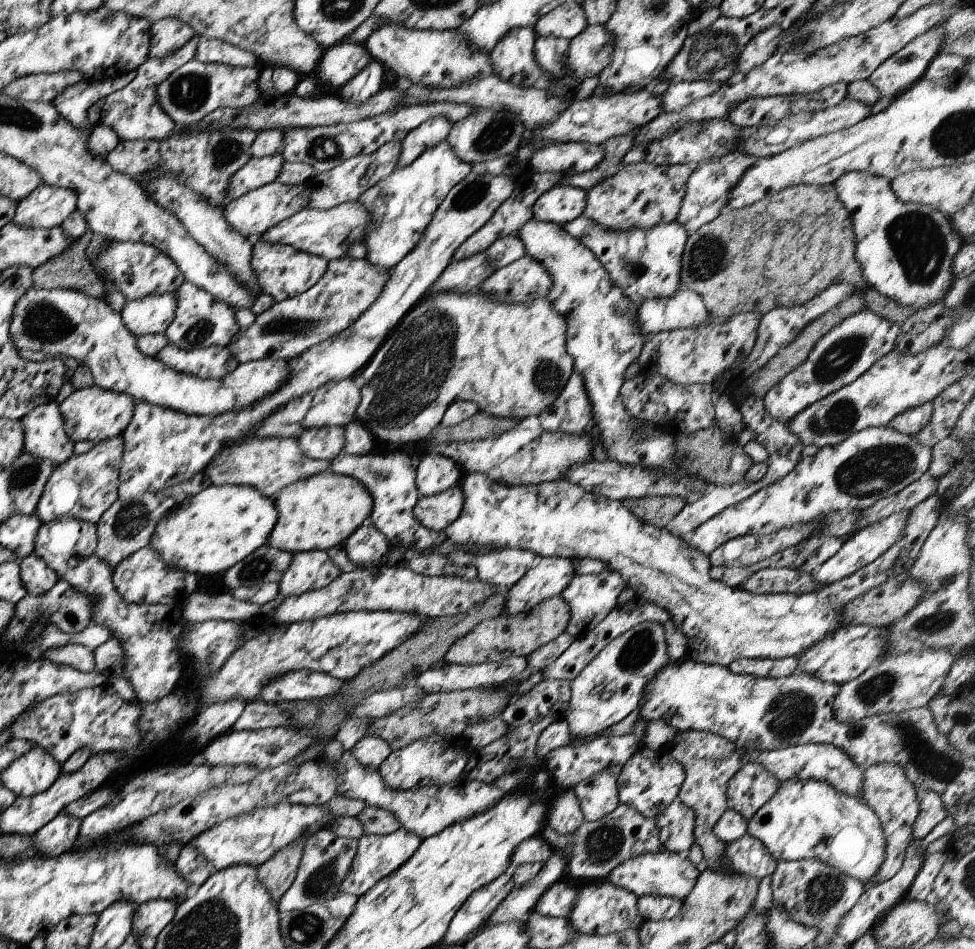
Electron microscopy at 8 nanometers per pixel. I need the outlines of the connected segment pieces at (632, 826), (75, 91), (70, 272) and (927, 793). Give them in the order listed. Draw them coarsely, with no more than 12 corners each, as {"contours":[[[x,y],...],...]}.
{"contours":[[[619,803],[603,818],[540,836],[569,876],[606,880],[624,860],[662,850],[654,818]],[[129,71],[103,81],[79,80],[50,103],[73,128],[89,131],[91,104],[133,80]],[[85,229],[63,253],[31,271],[31,287],[104,298],[84,253]],[[915,792],[918,811],[911,836],[919,841],[947,814],[941,797]]]}

